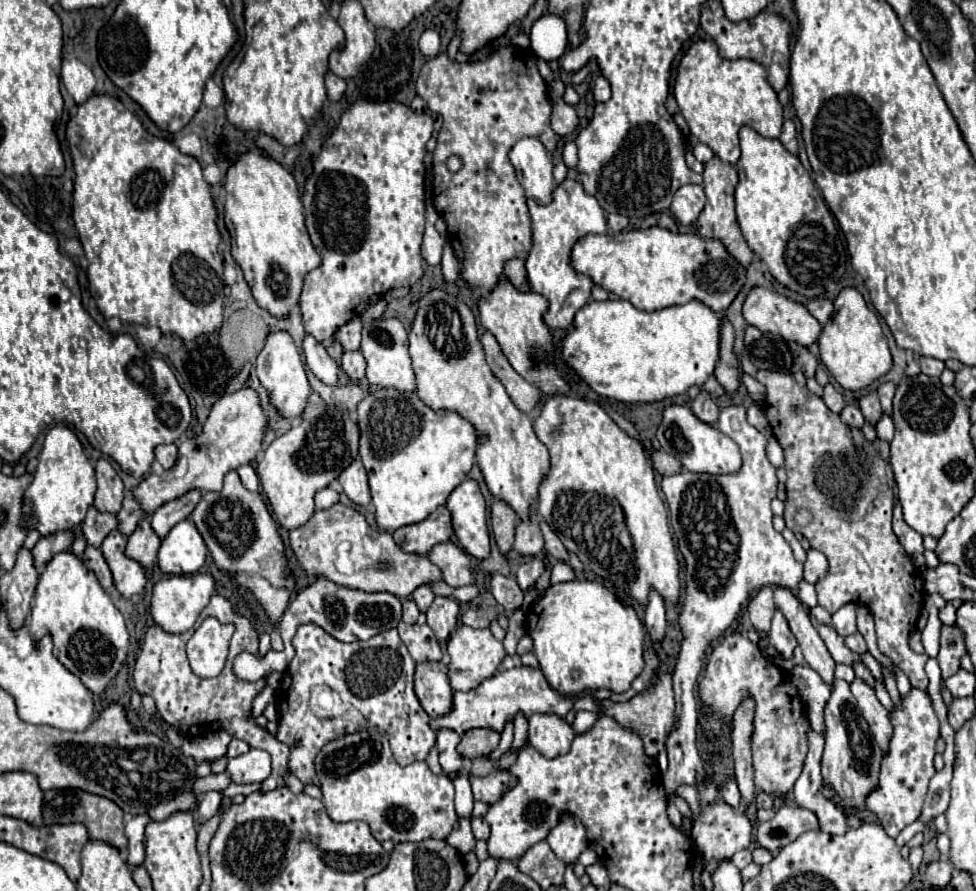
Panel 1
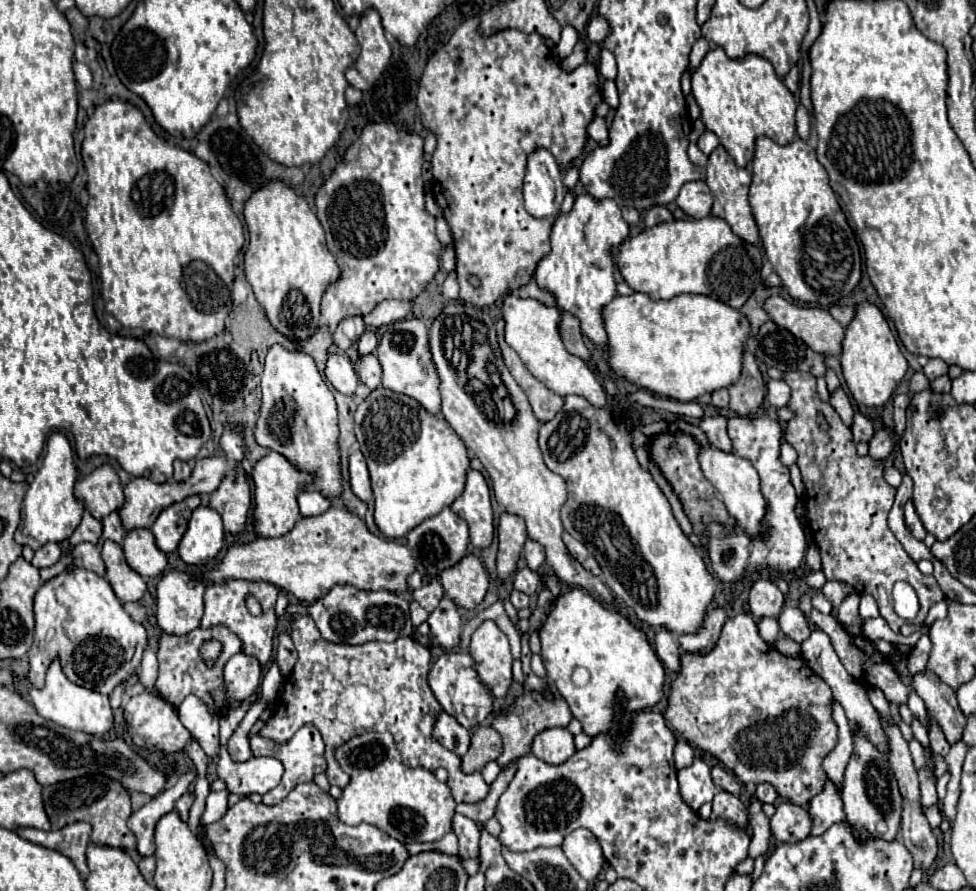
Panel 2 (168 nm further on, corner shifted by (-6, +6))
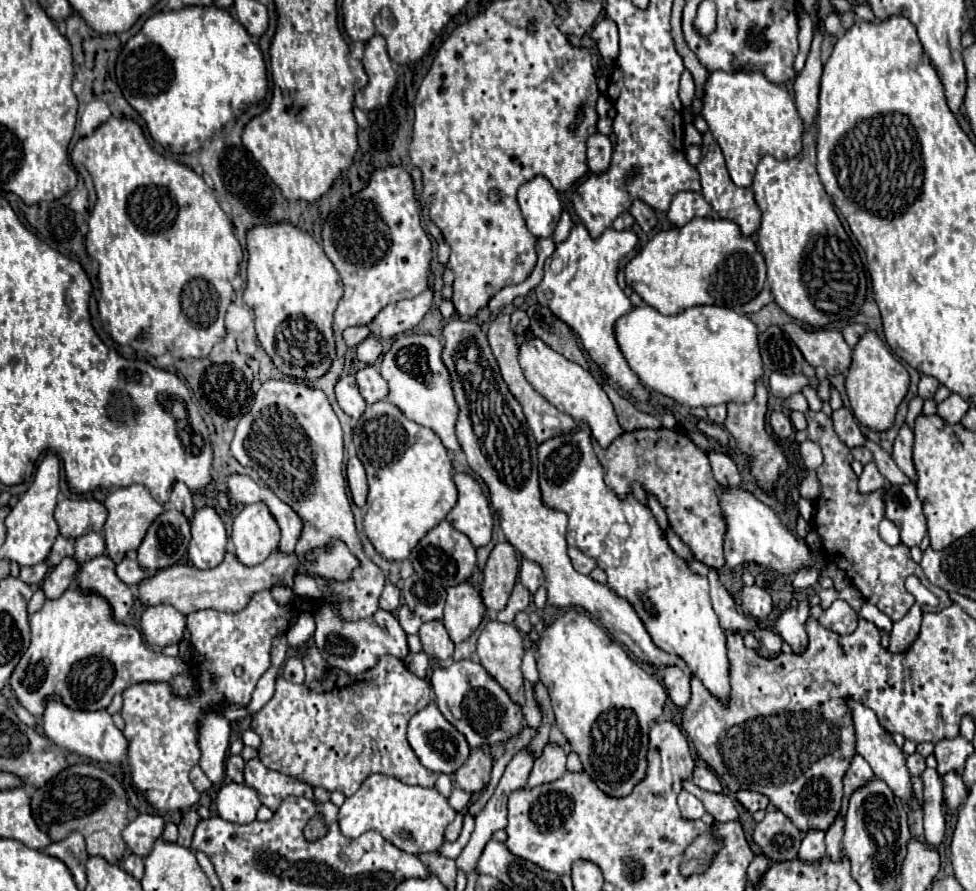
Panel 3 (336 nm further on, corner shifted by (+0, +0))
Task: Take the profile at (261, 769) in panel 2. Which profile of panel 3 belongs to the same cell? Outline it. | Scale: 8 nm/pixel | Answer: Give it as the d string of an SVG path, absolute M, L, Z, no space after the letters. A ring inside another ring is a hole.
M228 782L218 790L218 814L234 824L250 824L256 820L260 800L256 790L246 784Z

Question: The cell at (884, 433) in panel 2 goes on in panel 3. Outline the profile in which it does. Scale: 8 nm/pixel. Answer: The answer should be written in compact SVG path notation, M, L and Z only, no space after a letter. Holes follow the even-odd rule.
M874 462L866 464L866 466L864 466L864 472L862 472L862 476L860 476L860 484L858 484L860 494L876 492L876 490L884 488L884 484L886 484L886 478L878 472L876 464L874 464Z

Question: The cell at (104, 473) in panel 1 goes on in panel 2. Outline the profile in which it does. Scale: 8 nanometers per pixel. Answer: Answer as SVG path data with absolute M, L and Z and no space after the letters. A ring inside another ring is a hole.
M110 464L98 466L76 484L76 496L94 518L104 518L124 506L124 492L116 470Z

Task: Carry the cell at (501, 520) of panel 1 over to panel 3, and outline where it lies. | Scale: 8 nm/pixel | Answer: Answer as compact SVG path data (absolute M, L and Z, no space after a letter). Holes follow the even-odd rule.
M498 542L486 562L484 580L480 588L480 598L486 610L500 612L506 608L508 596L516 584L518 560L516 550L508 542Z

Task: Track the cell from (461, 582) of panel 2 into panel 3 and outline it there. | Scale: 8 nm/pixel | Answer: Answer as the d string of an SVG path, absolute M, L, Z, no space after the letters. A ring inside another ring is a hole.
M468 582L448 588L448 600L442 622L450 634L450 640L454 644L468 640L470 634L480 626L484 610L486 608L480 600L478 590Z

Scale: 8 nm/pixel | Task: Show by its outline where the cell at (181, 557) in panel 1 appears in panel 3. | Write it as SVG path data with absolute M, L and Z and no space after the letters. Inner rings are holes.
M200 508L194 512L190 522L192 540L188 546L188 556L196 568L214 568L224 560L228 534L222 518L214 508Z

